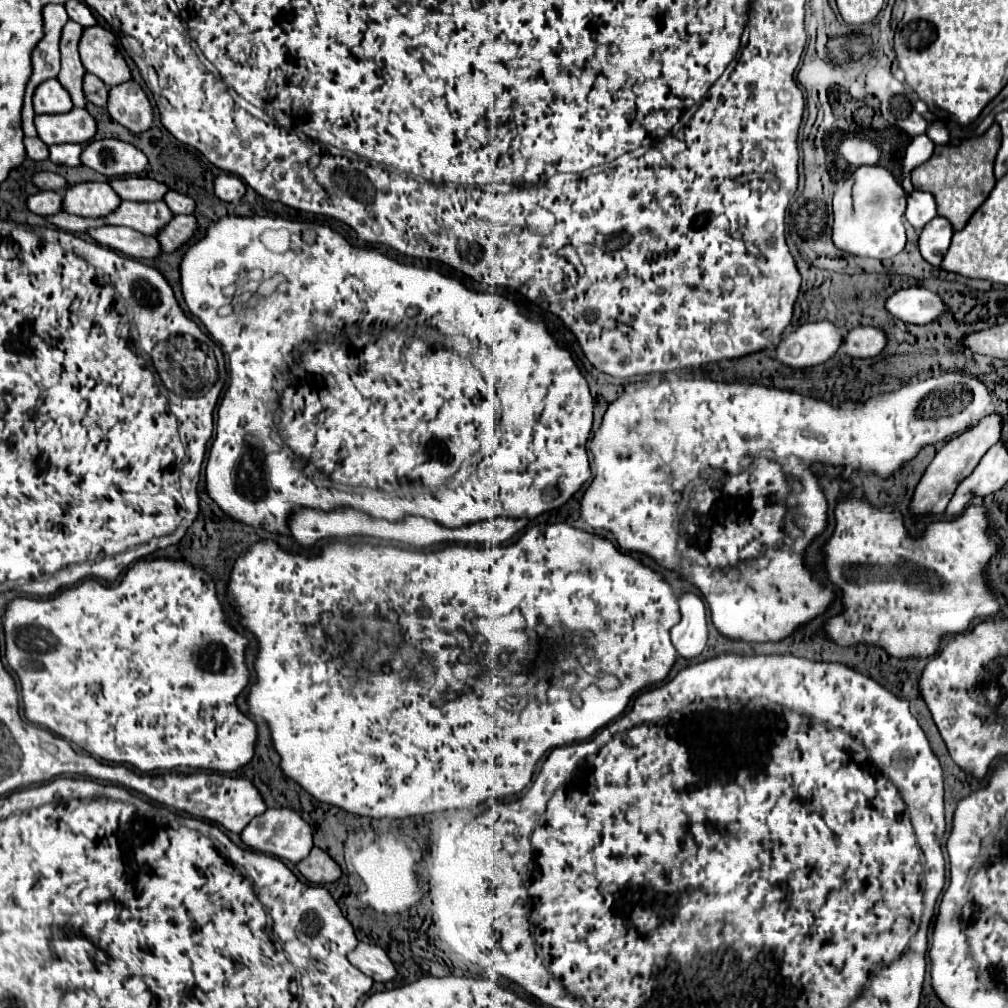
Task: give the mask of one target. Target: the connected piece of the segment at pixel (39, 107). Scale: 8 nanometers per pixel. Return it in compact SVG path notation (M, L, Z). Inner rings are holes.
M47 80L37 88L33 96L33 106L35 114L61 114L73 108L73 102L69 92L65 92L65 88L61 88L57 80Z

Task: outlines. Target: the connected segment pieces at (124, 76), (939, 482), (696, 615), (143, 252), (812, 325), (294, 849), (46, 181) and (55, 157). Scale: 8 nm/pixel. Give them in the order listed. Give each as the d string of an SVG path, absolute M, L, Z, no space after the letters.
M103 26L83 30L79 42L81 62L89 74L99 76L109 88L131 80L131 68L115 44L115 34Z
M991 412L987 416L983 416L975 426L967 428L965 432L961 432L959 436L951 438L933 458L933 462L927 466L921 482L915 488L913 500L911 500L911 510L915 514L923 514L923 512L943 512L957 488L957 484L961 480L965 480L973 470L975 464L983 458L983 454L1001 438L1001 428L1003 428L1003 416L999 412Z
M683 594L679 598L681 622L671 628L673 644L683 658L701 654L707 644L707 614L705 604L697 594Z
M101 226L87 232L95 242L109 246L117 252L123 252L131 258L157 258L161 254L161 244L157 244L155 236L139 234L137 230L129 230L125 226Z
M809 322L781 340L775 358L791 368L813 368L831 360L843 338L833 322Z
M281 808L281 810L267 810L263 816L257 816L255 820L251 820L247 824L247 828L241 832L241 840L251 850L273 854L277 858L283 858L283 860L297 864L313 848L313 830L297 812L293 812L289 808Z
M39 172L33 176L33 182L41 188L41 190L55 190L55 192L63 192L69 184L63 176L53 174L53 172Z
M79 144L49 146L49 160L53 164L77 168L77 166L81 166L81 152L83 152L83 146L79 146Z

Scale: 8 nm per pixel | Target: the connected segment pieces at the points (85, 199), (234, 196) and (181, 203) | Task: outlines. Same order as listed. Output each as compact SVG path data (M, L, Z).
M85 182L77 186L69 186L63 194L63 204L69 214L85 216L85 218L101 218L109 216L121 198L107 182Z
M221 174L215 178L215 194L225 202L241 200L245 194L245 184L237 176Z
M169 190L165 194L165 202L173 214L193 214L195 212L195 200L185 194Z

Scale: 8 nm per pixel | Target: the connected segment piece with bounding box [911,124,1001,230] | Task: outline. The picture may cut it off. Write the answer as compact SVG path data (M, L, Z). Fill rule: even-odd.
M993 124L979 138L969 138L963 140L961 144L935 146L933 156L911 172L913 188L933 194L937 202L937 214L947 218L953 230L961 230L969 222L973 212L989 198L991 190L995 188L993 162L999 144L1001 144L1001 130L997 124Z

